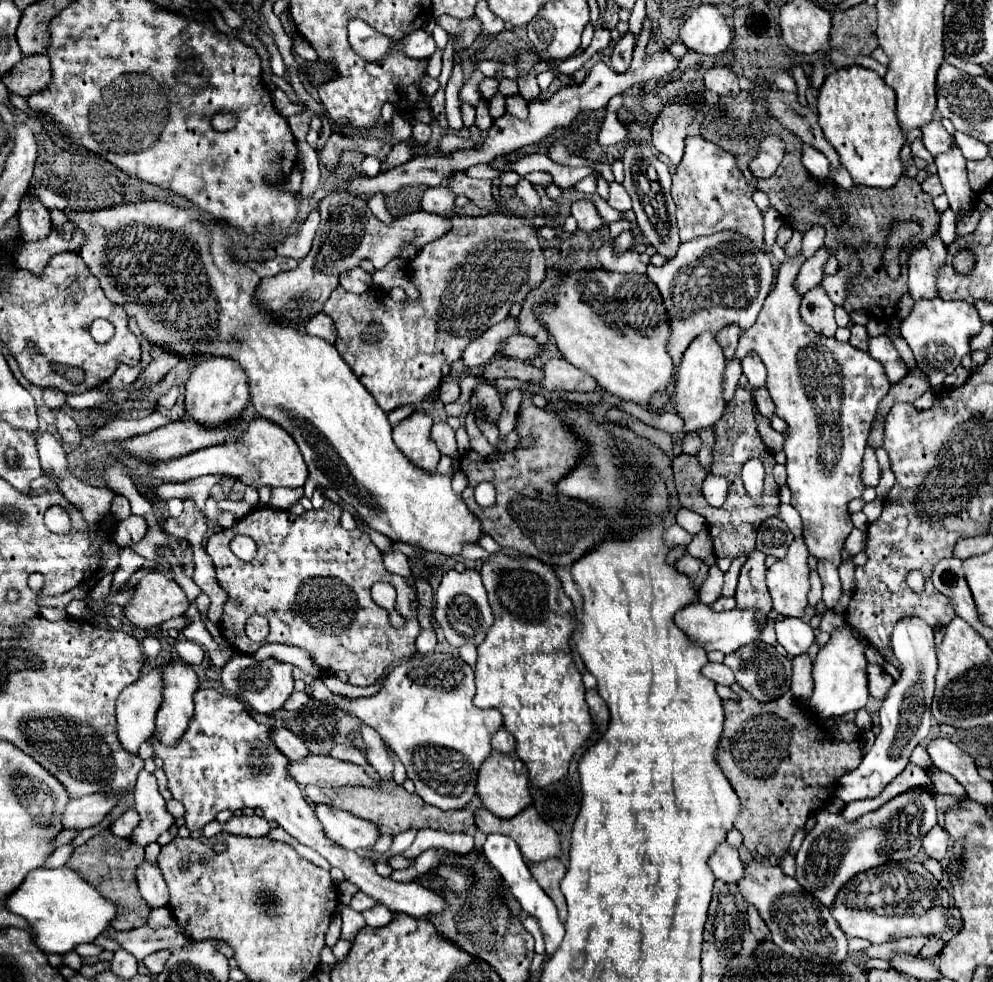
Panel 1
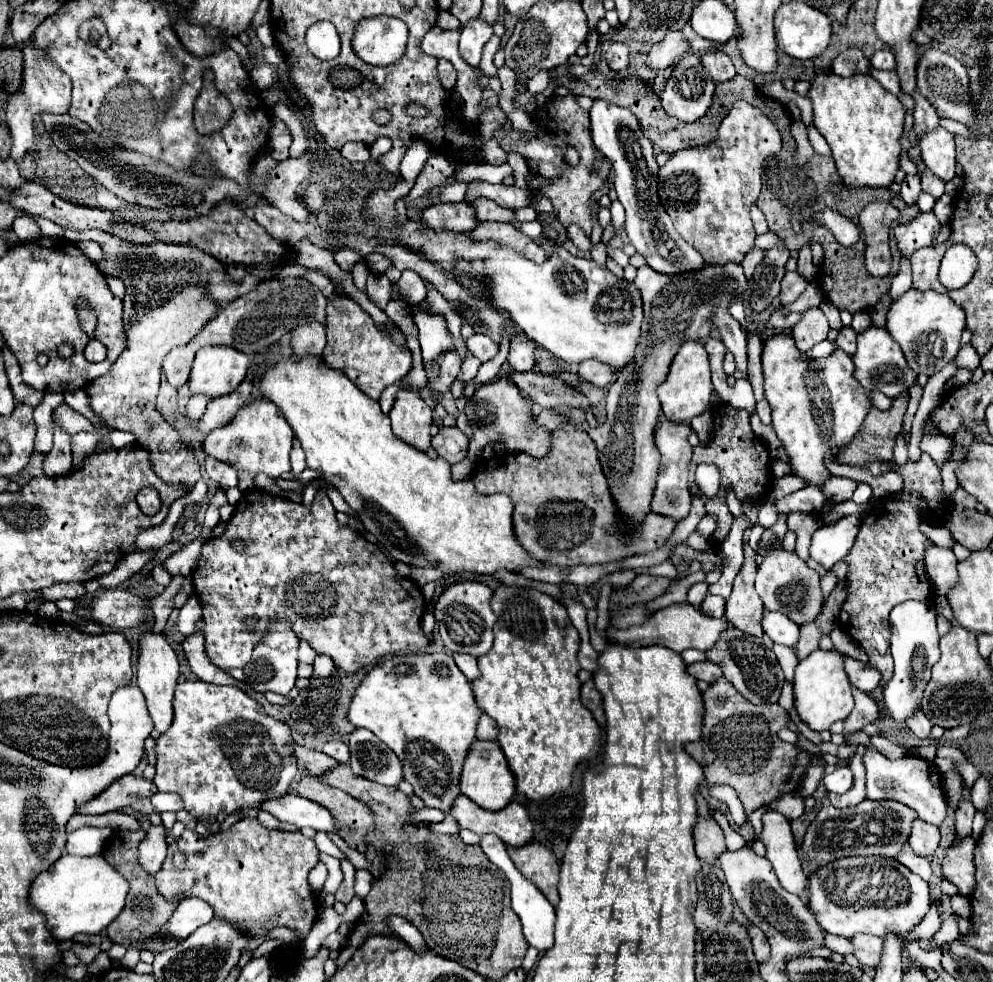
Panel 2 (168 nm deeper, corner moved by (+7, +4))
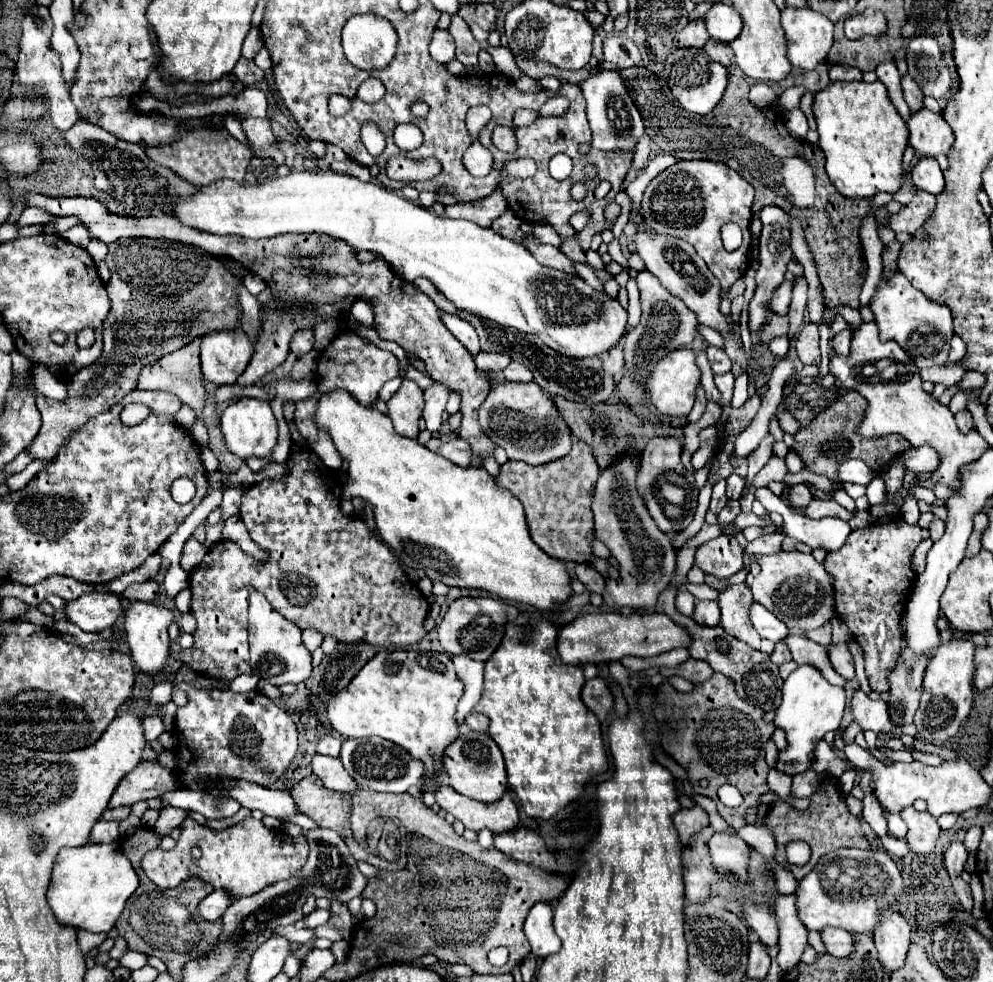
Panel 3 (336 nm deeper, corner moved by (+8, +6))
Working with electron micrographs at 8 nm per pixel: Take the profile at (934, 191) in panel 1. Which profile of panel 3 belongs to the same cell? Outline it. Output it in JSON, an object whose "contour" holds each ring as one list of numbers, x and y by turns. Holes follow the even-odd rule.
{"contour":[[933,158,917,160,917,164,913,166,913,172,911,172,911,178,919,190,925,190,925,192,935,194,935,196,941,194,945,188,943,172,941,172,937,160,933,160]]}

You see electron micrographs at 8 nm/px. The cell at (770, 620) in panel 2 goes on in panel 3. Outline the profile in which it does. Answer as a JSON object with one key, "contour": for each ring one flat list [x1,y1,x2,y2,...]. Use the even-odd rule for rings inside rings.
{"contour":[[757,602,751,606,751,622,753,622,755,630,759,632,759,636,767,638,771,642,781,642,789,634,789,628,775,614,771,614,765,606,761,606]]}

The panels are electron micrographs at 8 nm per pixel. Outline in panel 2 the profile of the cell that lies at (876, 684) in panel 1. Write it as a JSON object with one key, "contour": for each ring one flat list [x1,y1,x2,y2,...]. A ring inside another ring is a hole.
{"contour":[[848,656,844,660,844,670,848,674,850,684,856,686,858,690,864,690,864,692,872,692,880,682,880,674,872,666,868,666,860,660,848,658]]}

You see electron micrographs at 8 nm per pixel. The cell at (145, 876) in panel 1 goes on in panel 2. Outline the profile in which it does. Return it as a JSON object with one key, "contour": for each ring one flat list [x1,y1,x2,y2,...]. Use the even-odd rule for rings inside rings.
{"contour":[[150,826,146,838,140,842,140,866,148,874,156,874,166,858,166,828]]}

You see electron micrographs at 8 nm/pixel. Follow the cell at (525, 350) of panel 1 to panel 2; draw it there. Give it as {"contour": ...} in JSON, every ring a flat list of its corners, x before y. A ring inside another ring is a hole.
{"contour":[[482,334,470,336,466,340,466,346,468,346,468,352,482,362,486,362,498,354,498,344,492,342,488,336,482,336]]}

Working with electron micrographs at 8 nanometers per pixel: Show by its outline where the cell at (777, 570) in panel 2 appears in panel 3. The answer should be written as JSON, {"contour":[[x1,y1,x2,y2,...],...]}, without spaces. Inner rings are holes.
{"contour":[[781,550,771,556,755,556,755,558,761,566,761,572,755,576,751,584,753,598,755,602,771,610,789,628,799,628,803,632,815,630,835,616,833,586,829,582,829,574,823,568,823,564,819,564,811,554]]}

